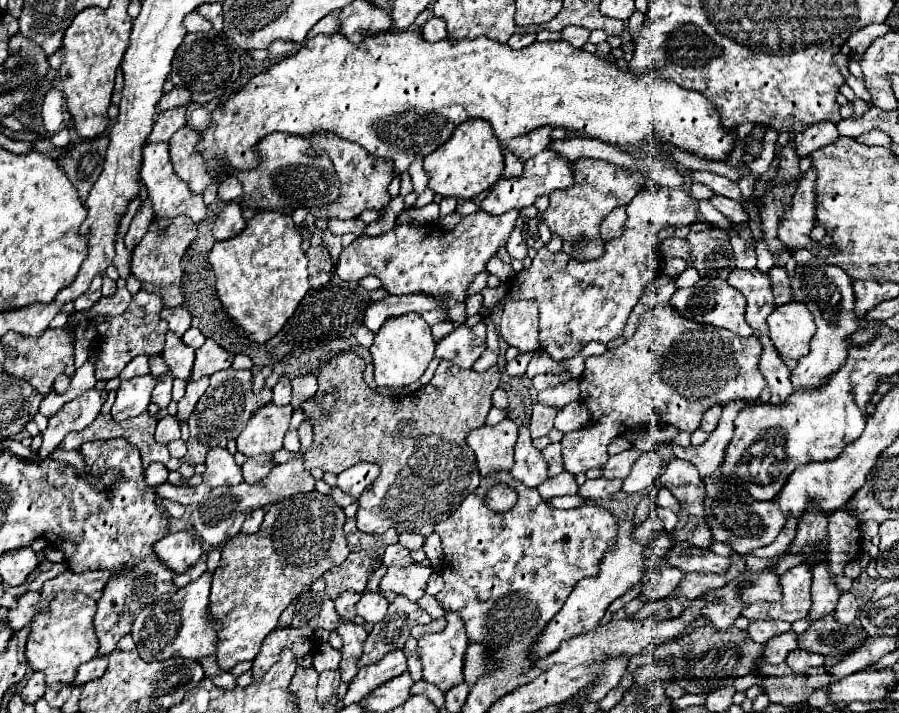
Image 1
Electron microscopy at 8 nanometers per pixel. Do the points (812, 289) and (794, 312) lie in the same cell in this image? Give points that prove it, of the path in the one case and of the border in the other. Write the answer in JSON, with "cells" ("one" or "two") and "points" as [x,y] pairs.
{"cells":"two","points":[[793,300],[803,303],[808,307],[817,325],[815,335],[810,341],[808,355],[800,357],[798,360]]}

